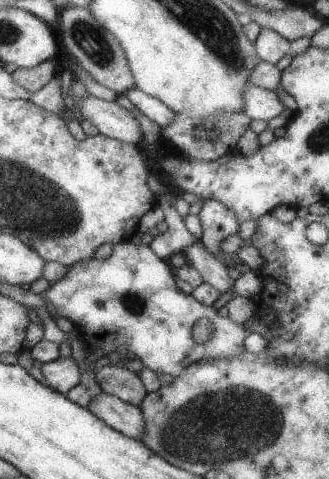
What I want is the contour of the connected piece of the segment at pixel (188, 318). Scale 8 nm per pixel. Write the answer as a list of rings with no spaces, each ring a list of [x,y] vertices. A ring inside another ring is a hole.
[[[127,240],[115,243],[113,245],[113,250],[111,255],[108,258],[101,259],[95,257],[84,258],[83,260],[78,260],[74,262],[70,267],[67,267],[63,278],[59,280],[54,280],[50,282],[49,287],[40,293],[41,298],[44,299],[52,307],[52,312],[56,318],[67,318],[73,326],[75,331],[78,332],[79,337],[83,341],[86,347],[97,348],[101,350],[102,356],[107,356],[111,352],[115,351],[118,346],[125,346],[130,357],[138,358],[144,368],[148,368],[151,372],[154,372],[156,375],[159,374],[169,374],[174,379],[175,377],[181,376],[182,372],[190,365],[201,360],[208,361],[209,359],[217,358],[231,358],[234,356],[239,356],[244,349],[243,347],[243,338],[248,335],[246,328],[243,324],[234,323],[231,318],[227,316],[220,316],[217,309],[213,305],[204,305],[200,302],[197,302],[191,293],[184,293],[177,285],[176,278],[174,277],[173,266],[169,263],[169,260],[159,258],[148,245],[136,245]],[[199,319],[207,320],[209,325],[210,332],[212,336],[205,341],[203,344],[198,343],[192,337],[192,328],[195,324],[195,321]]]

